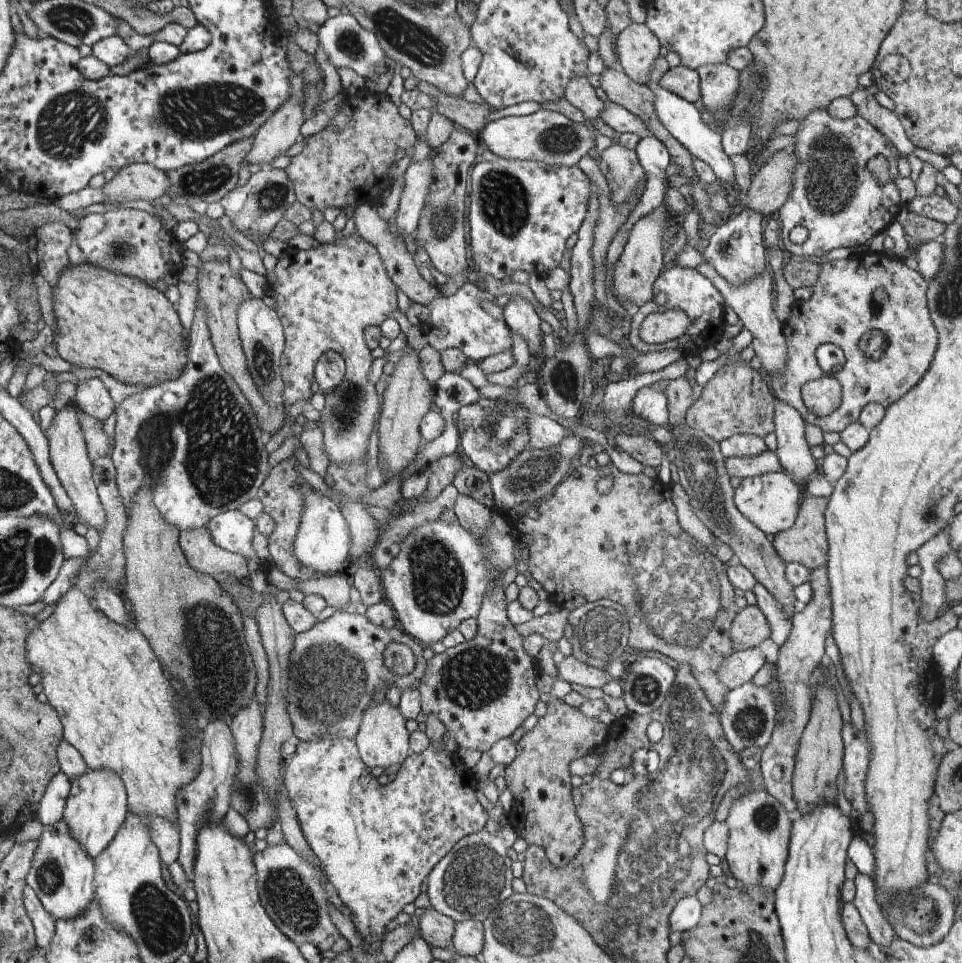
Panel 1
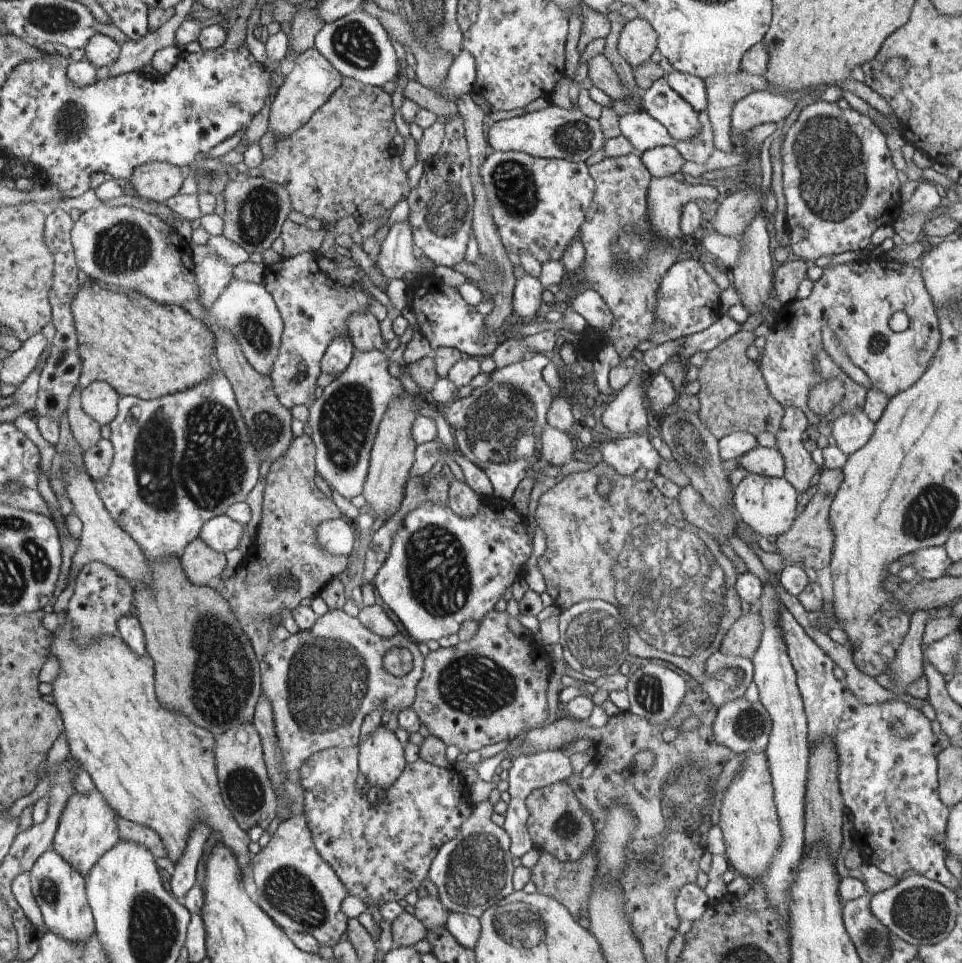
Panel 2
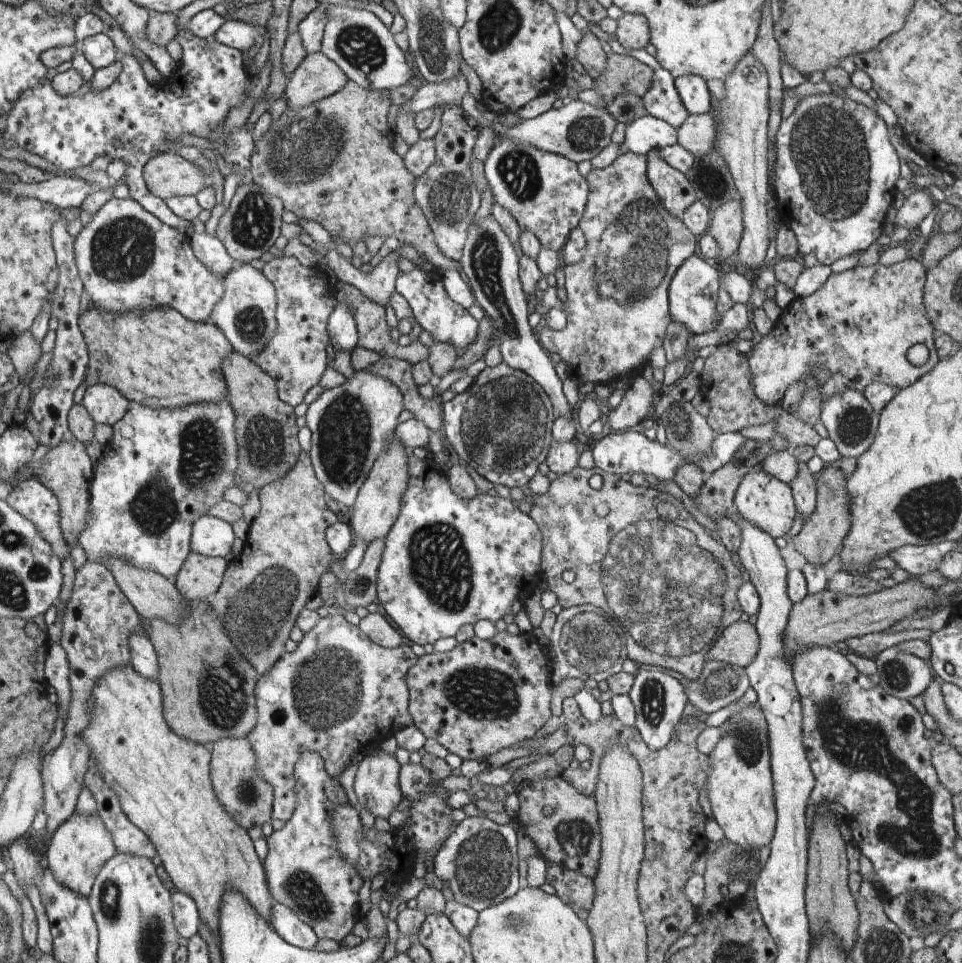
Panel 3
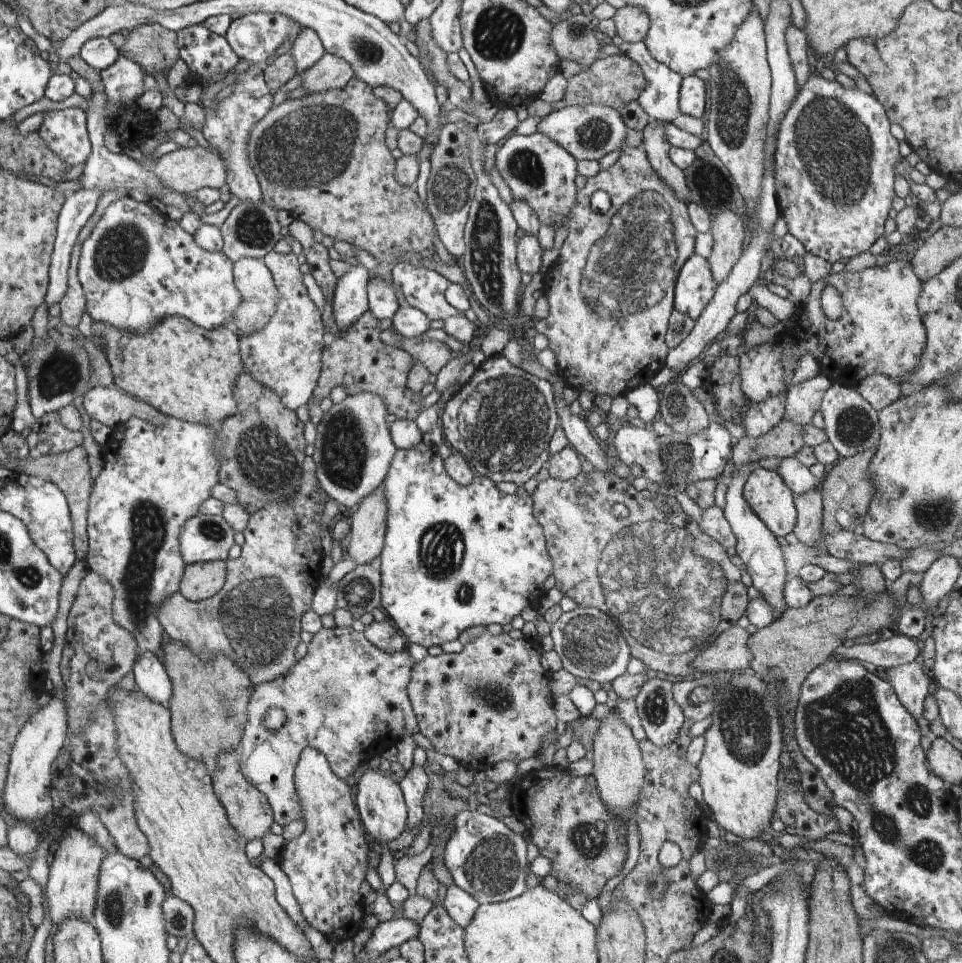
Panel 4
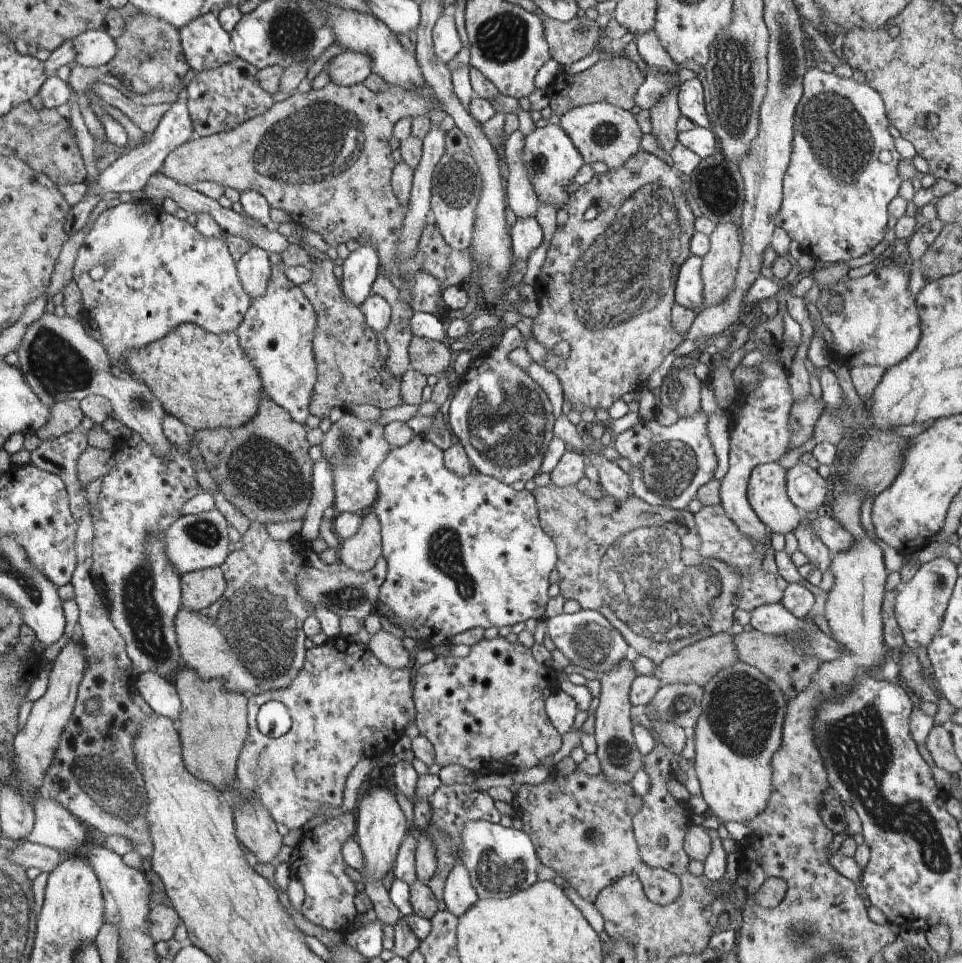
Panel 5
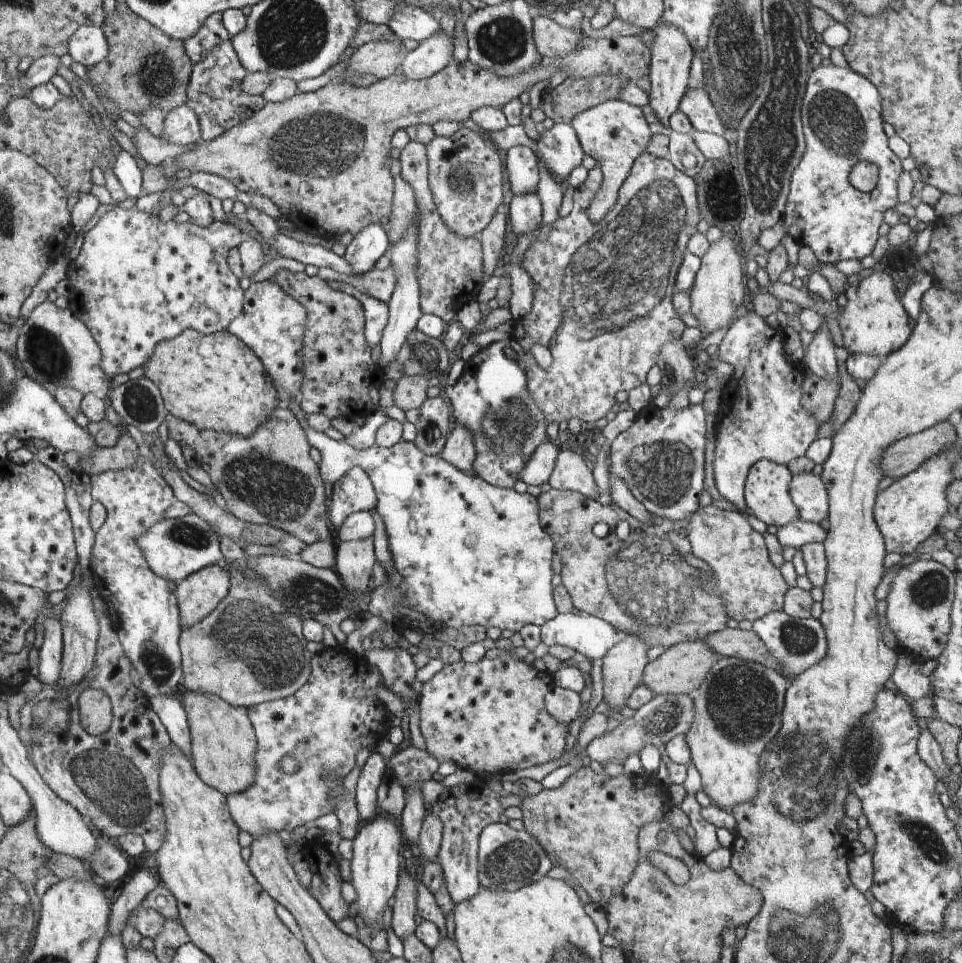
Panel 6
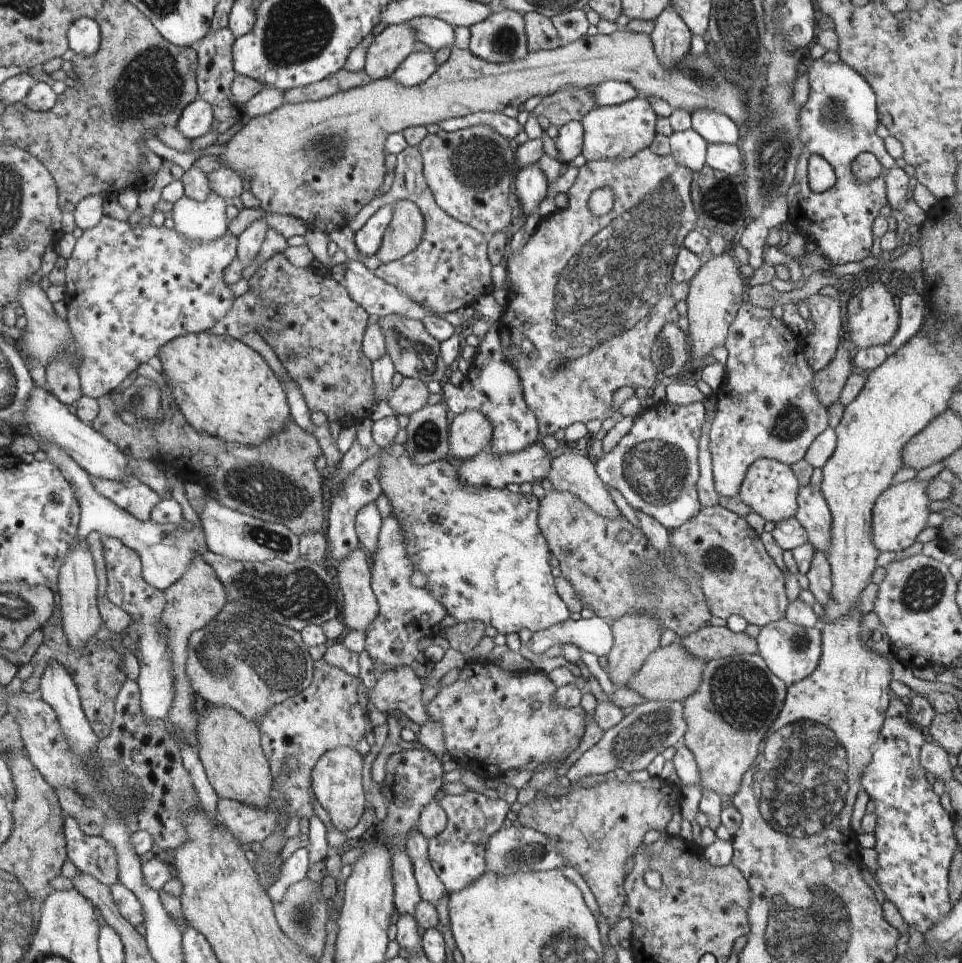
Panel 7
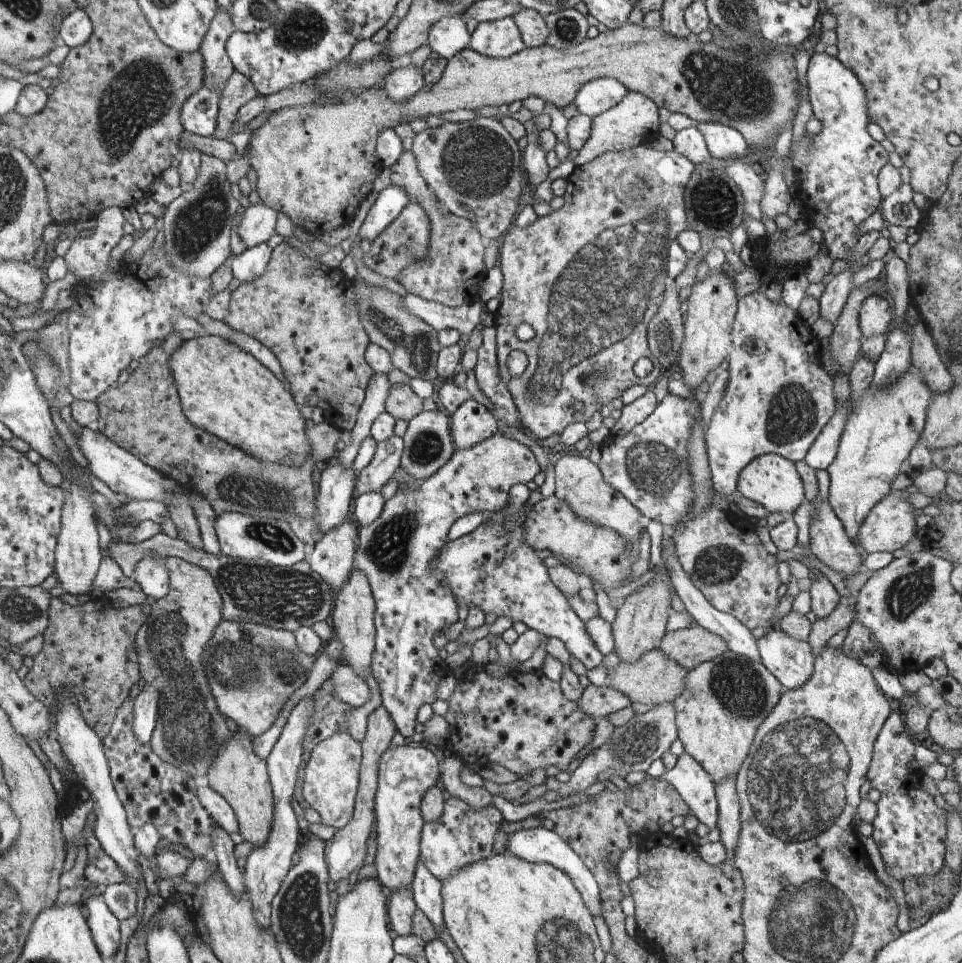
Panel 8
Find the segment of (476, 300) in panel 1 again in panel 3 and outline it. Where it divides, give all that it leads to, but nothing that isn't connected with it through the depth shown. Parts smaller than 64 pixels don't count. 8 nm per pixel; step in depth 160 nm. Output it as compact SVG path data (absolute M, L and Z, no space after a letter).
M418 267L407 273L401 271L395 282L395 291L406 298L415 320L430 332L434 343L449 342L452 346L466 348L475 341L479 322L468 313L467 308L450 298L439 271L423 271Z

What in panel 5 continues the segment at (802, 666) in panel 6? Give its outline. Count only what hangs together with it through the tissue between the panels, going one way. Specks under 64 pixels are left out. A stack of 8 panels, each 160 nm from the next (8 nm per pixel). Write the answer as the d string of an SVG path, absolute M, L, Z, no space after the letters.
M780 603L763 604L751 610L754 629L771 635L790 635L803 649L822 662L833 661L843 655L843 646L827 636L816 624L799 619Z

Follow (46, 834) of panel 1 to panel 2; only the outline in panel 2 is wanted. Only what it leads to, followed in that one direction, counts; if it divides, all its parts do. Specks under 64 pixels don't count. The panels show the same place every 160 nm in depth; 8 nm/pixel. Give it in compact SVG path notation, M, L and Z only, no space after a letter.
M46 850L29 870L33 895L41 908L42 920L52 934L61 935L68 942L88 942L96 932L96 920L89 906L85 876L77 872L56 850Z

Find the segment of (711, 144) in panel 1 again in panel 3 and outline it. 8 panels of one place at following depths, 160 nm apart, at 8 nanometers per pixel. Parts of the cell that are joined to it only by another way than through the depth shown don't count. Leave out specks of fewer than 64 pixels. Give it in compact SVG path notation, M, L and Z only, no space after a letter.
M666 69L654 71L652 86L642 97L650 115L671 124L676 130L690 116L675 87L675 78Z

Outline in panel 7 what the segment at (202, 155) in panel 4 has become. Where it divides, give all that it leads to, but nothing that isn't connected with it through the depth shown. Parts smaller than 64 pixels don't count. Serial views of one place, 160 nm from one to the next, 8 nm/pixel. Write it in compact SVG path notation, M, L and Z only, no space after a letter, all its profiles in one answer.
M619 27L616 31L609 35L586 35L579 38L574 42L567 45L560 46L555 49L539 50L536 52L530 52L523 59L507 62L507 63L491 63L484 59L478 58L469 48L461 49L456 46L452 48L449 58L438 68L436 72L427 78L422 84L414 86L406 86L397 79L392 77L384 77L370 82L366 85L360 85L345 91L337 92L332 96L317 100L317 101L304 101L297 104L284 103L282 106L276 108L272 112L252 117L250 121L245 124L240 131L238 131L224 146L221 148L219 160L224 167L232 169L242 180L246 178L250 182L251 192L256 199L260 200L260 207L267 213L276 213L277 215L290 215L303 220L310 230L318 230L324 233L331 233L337 228L348 226L348 224L354 219L356 214L368 204L372 202L372 198L378 194L378 190L382 188L384 184L384 174L387 174L386 168L384 168L384 158L386 158L385 142L389 136L394 133L402 133L405 128L415 127L420 125L421 127L428 126L428 124L440 124L442 121L448 119L455 119L458 117L465 117L477 112L501 112L506 106L520 106L524 104L531 96L546 96L558 92L560 89L566 88L566 86L574 87L588 87L592 85L599 85L606 81L620 81L630 83L635 86L638 94L642 98L648 96L655 96L656 98L662 98L672 109L684 109L690 114L696 109L712 109L721 113L726 113L728 118L731 118L738 126L743 124L748 125L751 120L749 113L744 111L744 103L740 98L742 92L738 90L736 82L728 82L728 76L724 69L715 66L712 60L708 58L707 54L696 58L691 54L686 56L685 61L679 63L674 69L666 68L661 65L659 58L657 57L656 50L654 50L652 38L646 33L633 33L624 30L623 27Z

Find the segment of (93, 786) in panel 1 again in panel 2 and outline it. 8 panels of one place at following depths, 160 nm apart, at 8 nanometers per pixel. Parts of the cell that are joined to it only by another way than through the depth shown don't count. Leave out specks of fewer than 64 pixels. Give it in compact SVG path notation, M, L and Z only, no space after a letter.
M96 789L90 794L74 792L60 816L52 850L56 850L66 862L72 864L77 872L87 876L94 864L104 857L118 843L118 824L114 810L104 802L102 794Z

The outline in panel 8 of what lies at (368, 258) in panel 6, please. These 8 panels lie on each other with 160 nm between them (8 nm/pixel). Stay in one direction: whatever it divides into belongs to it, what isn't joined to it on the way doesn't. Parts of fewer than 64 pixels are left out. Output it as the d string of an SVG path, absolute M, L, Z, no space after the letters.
M391 184L380 191L359 229L360 238L366 238L371 243L393 220L400 216L402 209L409 201L408 192L402 187Z

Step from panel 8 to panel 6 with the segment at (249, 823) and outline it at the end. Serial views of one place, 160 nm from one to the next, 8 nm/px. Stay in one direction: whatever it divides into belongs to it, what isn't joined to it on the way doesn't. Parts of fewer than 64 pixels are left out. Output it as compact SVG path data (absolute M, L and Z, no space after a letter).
M184 689L179 695L189 720L191 758L197 774L226 796L248 789L256 780L257 735L246 709L234 708L225 699L208 693Z

